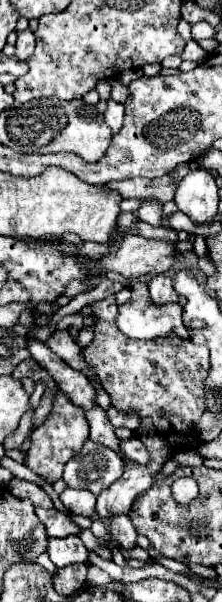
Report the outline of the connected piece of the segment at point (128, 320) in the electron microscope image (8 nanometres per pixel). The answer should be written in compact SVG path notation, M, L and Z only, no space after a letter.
M134 279L129 288L130 300L120 306L120 312L116 318L116 326L128 338L154 340L170 334L178 338L190 338L188 328L184 326L184 320L182 320L182 306L178 304L154 306L150 302L146 284L142 284L139 279Z

